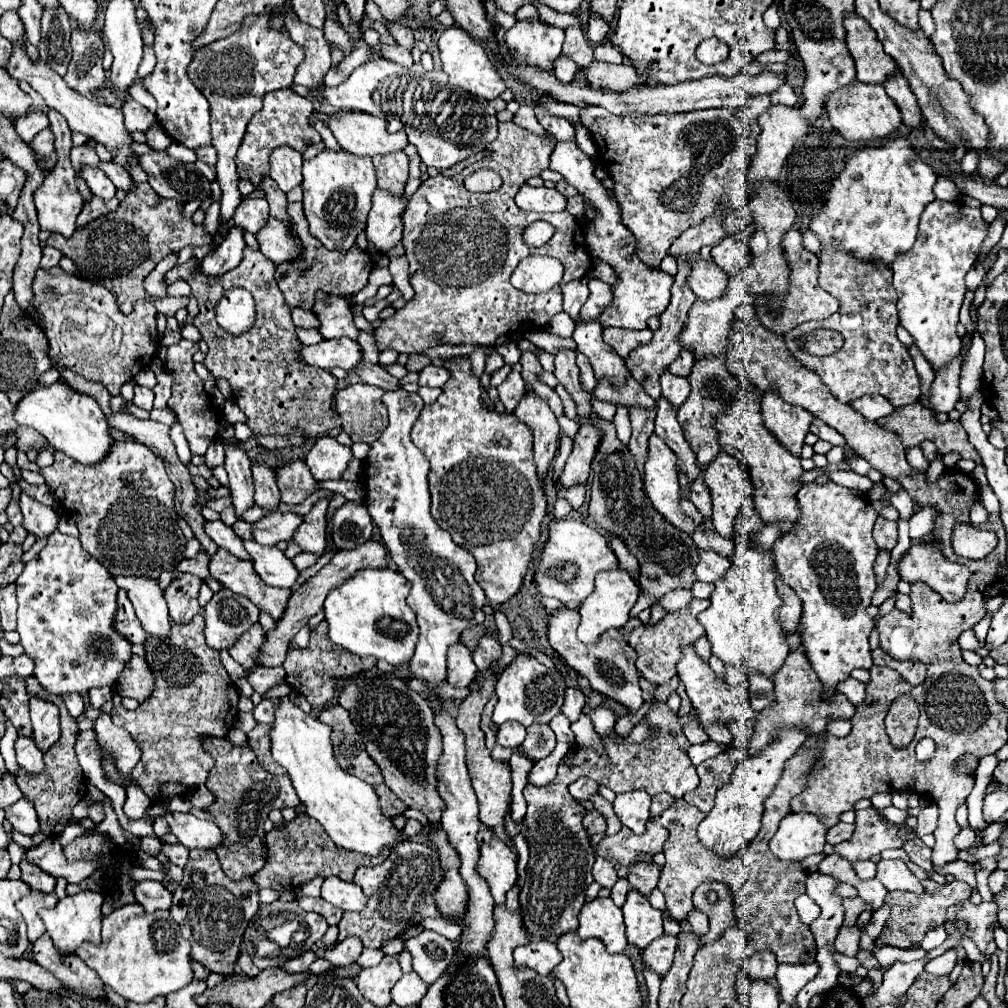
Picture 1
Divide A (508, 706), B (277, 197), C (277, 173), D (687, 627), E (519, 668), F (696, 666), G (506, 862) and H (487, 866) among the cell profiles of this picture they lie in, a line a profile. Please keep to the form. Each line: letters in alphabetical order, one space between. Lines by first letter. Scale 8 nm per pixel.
A E
B
C
D
F
G H

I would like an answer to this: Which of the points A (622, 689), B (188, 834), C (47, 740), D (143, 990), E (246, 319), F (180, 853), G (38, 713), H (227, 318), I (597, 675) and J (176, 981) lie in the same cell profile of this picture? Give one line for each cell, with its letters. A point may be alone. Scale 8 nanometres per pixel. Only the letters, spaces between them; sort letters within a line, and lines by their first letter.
A I
B
C G
D J
E H
F

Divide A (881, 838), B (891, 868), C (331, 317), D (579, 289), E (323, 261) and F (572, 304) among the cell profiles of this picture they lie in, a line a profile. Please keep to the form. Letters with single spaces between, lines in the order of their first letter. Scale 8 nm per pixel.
A
B
C
D F
E

